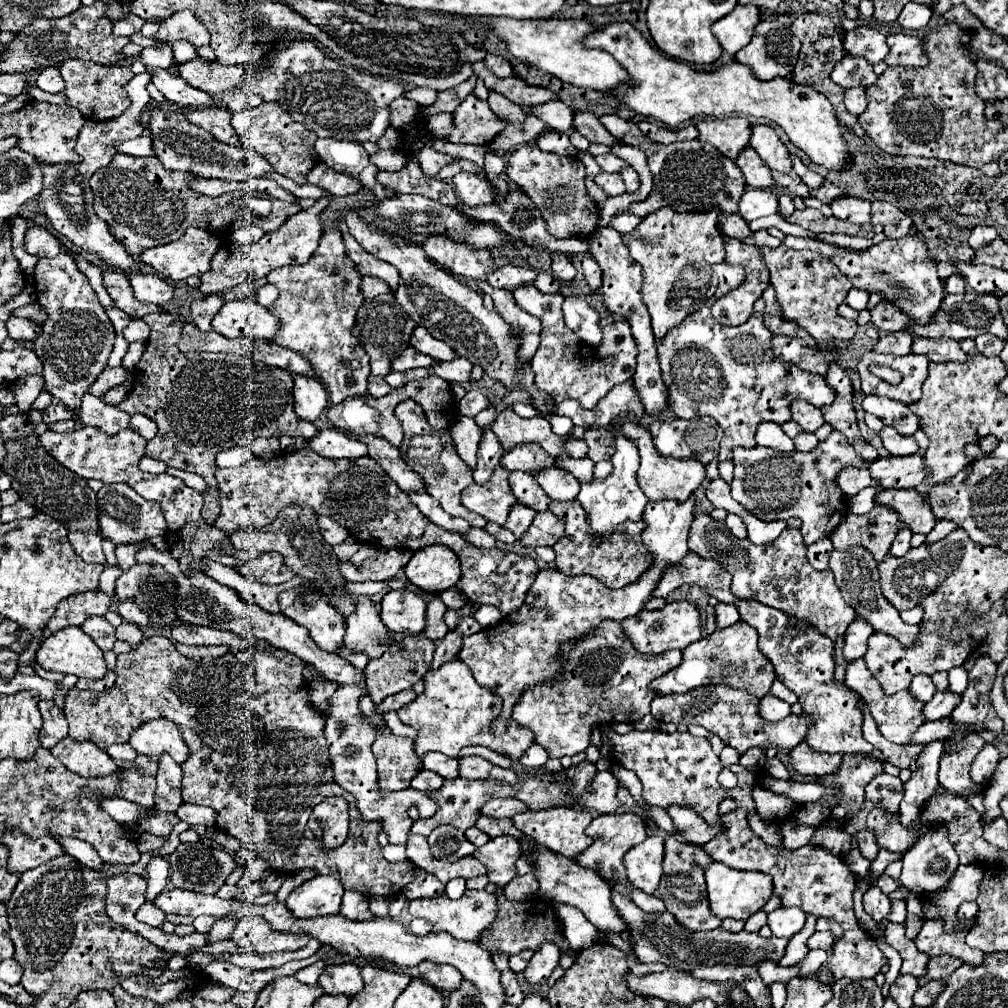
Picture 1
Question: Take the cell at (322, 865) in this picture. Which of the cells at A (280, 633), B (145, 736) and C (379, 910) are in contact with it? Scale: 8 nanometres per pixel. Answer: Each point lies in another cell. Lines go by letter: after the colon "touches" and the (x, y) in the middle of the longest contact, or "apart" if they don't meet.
A: touches (291, 653)
B: touches (176, 727)
C: touches (379, 896)

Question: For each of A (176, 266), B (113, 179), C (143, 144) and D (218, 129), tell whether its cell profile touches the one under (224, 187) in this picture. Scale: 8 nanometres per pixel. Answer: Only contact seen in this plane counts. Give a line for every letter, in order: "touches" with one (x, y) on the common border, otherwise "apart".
A: apart
B: touches (198, 192)
C: apart
D: apart

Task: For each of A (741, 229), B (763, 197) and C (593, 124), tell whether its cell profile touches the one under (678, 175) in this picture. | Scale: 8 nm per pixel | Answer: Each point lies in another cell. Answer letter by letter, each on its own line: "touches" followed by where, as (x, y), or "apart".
A: touches (729, 212)
B: touches (738, 201)
C: touches (607, 129)

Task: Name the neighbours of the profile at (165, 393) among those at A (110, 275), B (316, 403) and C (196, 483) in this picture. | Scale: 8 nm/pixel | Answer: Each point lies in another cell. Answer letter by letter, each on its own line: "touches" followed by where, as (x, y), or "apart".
A: touches (150, 313)
B: touches (293, 404)
C: touches (194, 473)

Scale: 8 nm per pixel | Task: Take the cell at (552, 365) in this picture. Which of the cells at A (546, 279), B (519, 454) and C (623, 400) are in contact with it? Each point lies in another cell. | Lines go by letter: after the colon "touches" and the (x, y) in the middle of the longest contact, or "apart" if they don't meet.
A: touches (542, 291)
B: apart
C: touches (598, 402)

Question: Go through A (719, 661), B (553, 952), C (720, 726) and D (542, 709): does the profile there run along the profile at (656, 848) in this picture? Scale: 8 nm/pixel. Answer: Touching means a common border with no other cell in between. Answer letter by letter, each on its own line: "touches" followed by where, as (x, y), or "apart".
A: apart
B: apart
C: apart
D: apart

